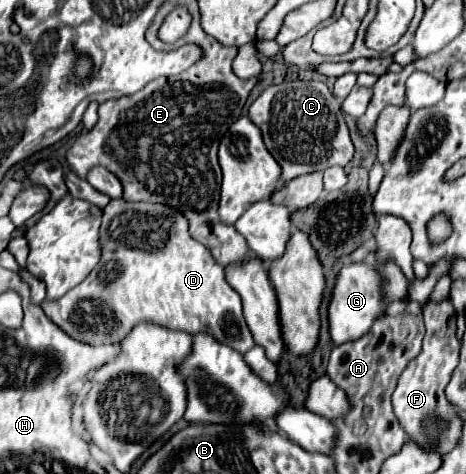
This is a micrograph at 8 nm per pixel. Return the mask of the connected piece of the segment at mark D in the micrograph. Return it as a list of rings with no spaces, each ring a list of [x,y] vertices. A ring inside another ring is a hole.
[[[67,173],[65,183],[69,193],[75,199],[89,201],[99,209],[103,209],[103,223],[99,233],[99,243],[103,251],[101,251],[99,263],[83,283],[79,283],[75,289],[63,295],[59,301],[45,299],[41,303],[41,309],[55,325],[59,325],[67,335],[89,345],[119,343],[139,321],[151,321],[167,329],[185,331],[191,335],[201,331],[211,333],[217,341],[227,343],[241,355],[255,345],[245,325],[245,319],[241,315],[239,293],[225,283],[223,267],[209,255],[207,247],[203,247],[189,235],[189,225],[187,225],[187,219],[181,215],[181,211],[175,211],[173,207],[153,205],[153,203],[129,203],[125,199],[109,201],[99,191],[95,191],[87,181],[79,181],[79,177],[71,173]]]

